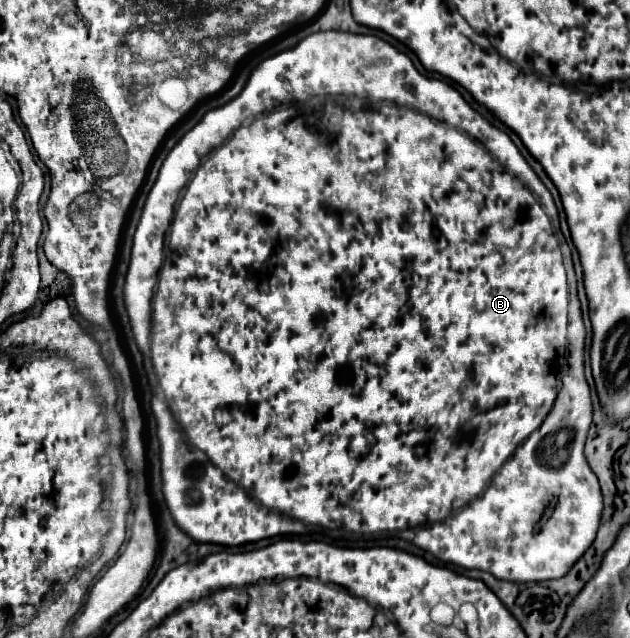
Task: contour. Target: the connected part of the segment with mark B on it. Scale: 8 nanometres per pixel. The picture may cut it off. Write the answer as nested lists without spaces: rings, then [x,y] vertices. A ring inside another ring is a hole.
[[[320,31],[320,33],[308,35],[308,37],[302,39],[296,47],[292,47],[292,49],[288,49],[288,51],[282,51],[282,53],[278,53],[278,55],[274,55],[274,57],[262,61],[262,63],[250,73],[250,79],[248,79],[248,83],[244,85],[244,89],[242,89],[242,93],[240,93],[238,97],[234,97],[230,103],[226,103],[226,105],[222,105],[222,107],[216,107],[216,109],[208,111],[208,113],[202,117],[202,121],[200,121],[192,131],[188,131],[188,133],[180,139],[180,143],[168,153],[166,161],[162,163],[160,173],[158,173],[158,179],[156,179],[156,183],[154,183],[154,187],[152,187],[152,191],[150,191],[150,195],[148,195],[148,199],[146,199],[146,205],[144,205],[144,211],[142,211],[142,219],[140,219],[138,229],[136,229],[136,235],[134,235],[132,259],[130,259],[130,267],[128,267],[128,275],[126,275],[126,285],[124,285],[124,301],[126,301],[126,309],[128,309],[128,315],[130,315],[130,323],[132,323],[132,329],[134,329],[136,343],[138,343],[138,347],[140,347],[142,352],[150,349],[150,327],[152,327],[152,363],[154,363],[154,369],[156,369],[160,387],[162,387],[164,397],[166,397],[166,399],[162,399],[162,391],[160,391],[160,389],[156,389],[156,391],[154,391],[154,397],[152,397],[152,411],[154,411],[156,421],[158,421],[158,439],[160,439],[160,459],[162,459],[164,497],[166,497],[166,505],[168,505],[168,509],[170,509],[174,521],[178,523],[178,527],[180,527],[182,531],[186,531],[194,541],[200,541],[200,543],[218,543],[218,545],[242,545],[242,543],[250,543],[250,541],[256,541],[256,539],[266,539],[266,537],[276,537],[276,535],[286,535],[286,533],[288,533],[288,535],[300,535],[300,533],[304,533],[304,525],[302,525],[302,523],[314,523],[314,525],[332,527],[332,529],[342,527],[342,529],[346,529],[346,531],[356,531],[356,533],[378,533],[378,531],[398,531],[398,529],[406,529],[406,531],[402,533],[404,539],[408,539],[410,543],[414,543],[414,545],[418,545],[418,547],[430,551],[432,555],[436,555],[436,557],[442,559],[444,563],[460,565],[460,567],[466,567],[466,569],[488,571],[488,573],[492,573],[496,579],[502,579],[502,581],[528,583],[528,581],[558,579],[558,577],[566,575],[566,571],[570,571],[570,567],[584,555],[584,551],[586,551],[586,549],[590,547],[590,543],[596,539],[596,531],[598,531],[598,525],[600,525],[600,515],[602,515],[604,503],[598,477],[596,477],[590,465],[586,463],[586,457],[584,457],[586,433],[588,433],[588,427],[590,427],[590,421],[592,421],[590,387],[588,387],[588,383],[586,383],[586,379],[584,379],[584,335],[586,335],[586,331],[584,331],[582,313],[580,313],[580,301],[577,295],[577,278],[572,262],[571,250],[568,244],[566,244],[565,237],[563,237],[560,230],[558,209],[556,208],[553,197],[550,191],[544,187],[544,183],[538,179],[538,175],[532,171],[532,167],[524,161],[524,157],[520,155],[520,151],[516,149],[516,145],[510,141],[510,137],[508,137],[504,131],[496,129],[496,127],[490,125],[484,117],[480,117],[480,113],[476,113],[476,111],[462,99],[462,95],[460,95],[454,87],[450,87],[450,85],[446,85],[446,83],[442,83],[442,81],[434,81],[434,79],[428,79],[428,77],[420,75],[420,73],[416,71],[416,67],[412,65],[412,61],[410,61],[404,53],[396,51],[390,43],[382,41],[380,37],[374,37],[374,35],[354,35],[354,33],[344,33],[344,31]],[[344,95],[358,95],[358,97],[364,97],[364,99],[370,99],[370,97],[372,97],[372,101],[382,101],[382,103],[368,103],[368,101],[364,101],[364,99],[358,99],[358,97],[344,97]],[[308,97],[312,97],[308,103],[292,103],[292,105],[288,107],[288,115],[294,117],[294,119],[284,127],[284,131],[268,129],[268,127],[264,125],[262,119],[254,119],[254,121],[250,123],[250,127],[242,125],[242,121],[248,119],[248,117],[254,117],[254,115],[260,115],[260,113],[264,113],[264,111],[270,111],[270,109],[274,109],[274,107],[278,107],[278,105],[282,105],[282,103],[288,103],[288,101],[304,101],[304,99],[308,99]],[[378,157],[384,157],[384,165],[382,165],[384,171],[382,171],[382,169],[376,169],[376,165],[374,165]],[[184,187],[186,187],[186,195],[184,195],[184,199],[178,203],[176,217],[174,217],[174,205],[176,205],[178,195],[180,195],[180,191],[182,191]],[[304,213],[314,213],[316,219],[318,219],[318,225],[314,225],[314,227],[310,229],[310,231],[316,235],[316,239],[312,239],[312,243],[308,245],[308,247],[312,247],[312,251],[308,251],[308,249],[302,247],[302,249],[296,253],[296,251],[294,251],[294,245],[296,245],[296,239],[298,239],[296,235],[298,235],[300,217],[302,217]],[[170,223],[172,223],[170,249],[176,253],[176,257],[166,259],[166,263],[164,263],[164,267],[162,267],[162,249],[164,249],[164,237],[166,237],[164,233],[168,231]],[[280,237],[286,237],[286,239],[288,239],[288,255],[286,255],[286,259],[284,259],[284,253],[278,257],[278,241],[280,241]],[[260,269],[266,269],[266,271],[270,273],[270,277],[268,277],[268,281],[266,281],[264,287],[256,289],[256,287],[252,287],[250,281],[254,279],[254,275],[258,275]],[[174,417],[180,421],[182,431],[186,433],[188,441],[190,441],[194,447],[190,447],[190,443],[186,443],[186,437],[182,435],[178,423],[174,423]],[[488,477],[492,479],[492,485],[486,489],[486,493],[484,493],[482,497],[478,497],[478,495],[482,493],[482,489],[486,487]],[[554,497],[558,497],[558,505],[556,505],[552,517],[546,521],[546,525],[544,525],[542,529],[538,528],[538,533],[535,533],[534,527],[536,527],[536,523],[542,519],[542,515],[544,515],[548,503],[550,503]]]

